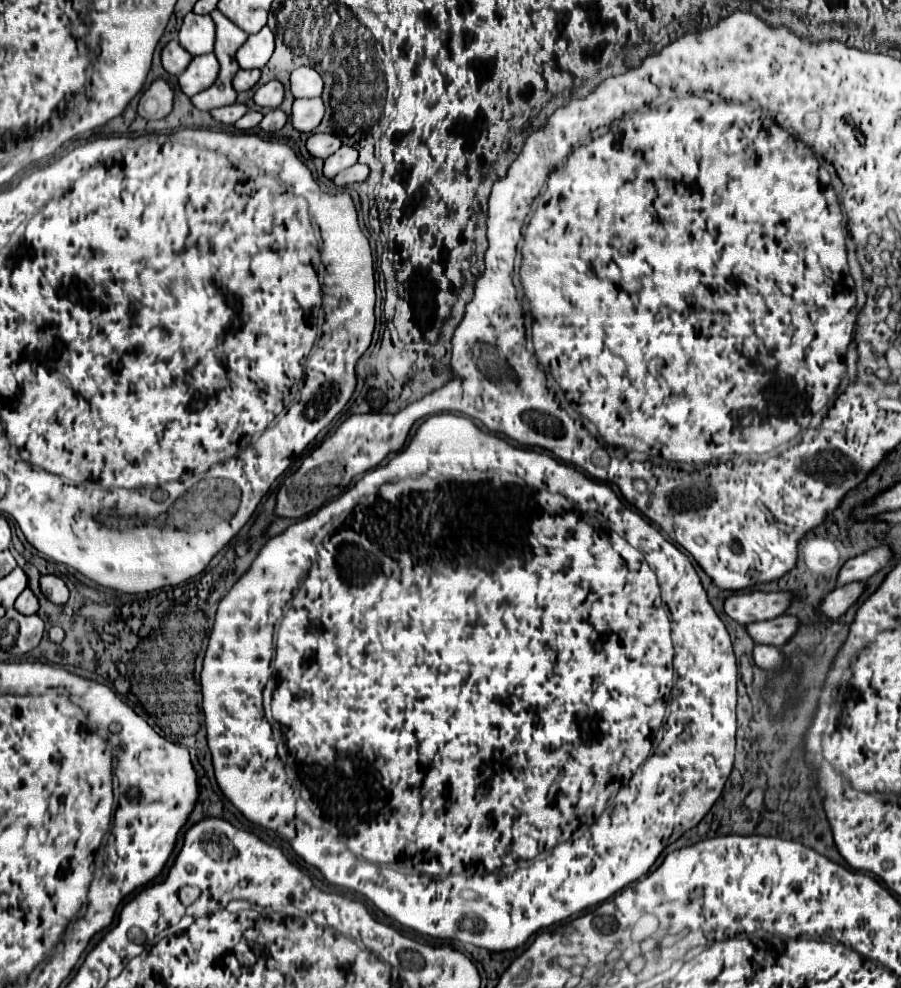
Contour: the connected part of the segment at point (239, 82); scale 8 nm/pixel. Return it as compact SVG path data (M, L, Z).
M240 69L234 77L234 89L236 91L248 91L258 83L258 79L260 79L260 69L252 69L252 71Z

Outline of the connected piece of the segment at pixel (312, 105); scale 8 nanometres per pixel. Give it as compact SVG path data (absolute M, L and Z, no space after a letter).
M312 97L312 99L296 99L292 105L292 113L290 113L290 121L294 125L294 129L310 133L314 131L322 117L326 113L324 101L322 97Z

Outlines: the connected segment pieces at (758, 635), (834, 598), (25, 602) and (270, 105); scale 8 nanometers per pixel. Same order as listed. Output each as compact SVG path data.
M780 615L768 621L754 621L746 625L746 631L754 643L766 643L776 647L786 643L796 633L796 629L798 629L798 619L788 615Z
M850 583L846 587L834 589L832 593L822 597L818 613L824 619L838 619L838 617L842 617L846 613L846 609L860 597L862 589L864 589L864 583Z
M26 587L26 589L22 591L22 595L16 599L14 607L16 607L20 613L24 613L24 615L34 615L34 613L38 611L38 599L36 599L36 595L32 593L30 587Z
M278 79L268 81L266 85L262 85L256 95L254 95L256 105L264 107L264 109L276 109L280 107L280 103L284 101L284 85Z

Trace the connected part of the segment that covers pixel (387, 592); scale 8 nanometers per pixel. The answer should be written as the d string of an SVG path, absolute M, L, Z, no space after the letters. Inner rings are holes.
M440 413L440 415L432 415L432 417L428 417L428 419L426 419L426 421L424 421L424 423L422 423L422 425L420 425L420 429L418 429L418 431L416 431L416 435L414 435L414 437L412 437L412 441L410 441L410 445L408 445L408 447L406 447L406 449L404 449L404 451L402 451L402 453L398 453L398 455L396 455L396 457L394 457L394 459L392 459L392 461L390 461L390 463L388 463L388 465L384 465L384 467L378 467L378 469L372 469L372 471L368 471L368 473L366 473L366 475L364 475L364 477L362 477L362 479L360 479L360 481L358 481L358 483L354 483L354 487L350 487L350 489L348 489L348 491L346 491L346 493L344 493L344 495L340 495L340 497L338 497L338 499L336 499L336 501L332 501L332 503L328 503L328 505L326 505L326 507L320 507L320 509L318 509L318 511L316 511L316 513L312 513L312 515L308 515L308 517L306 517L306 519L302 519L302 521L298 521L298 523L294 523L294 525L290 525L290 527L288 527L288 529L286 529L286 531L284 531L284 533L280 533L280 535L276 535L276 537L272 537L272 539L270 539L270 541L268 541L268 543L266 543L266 545L264 545L264 547L262 547L262 551L260 551L260 553L258 553L258 557L256 557L256 561L254 561L254 563L252 563L252 567L250 567L250 569L248 569L248 571L246 571L246 573L244 573L244 575L242 575L242 577L240 577L240 579L238 579L238 581L236 581L236 585L234 585L234 587L232 587L232 589L230 589L230 591L228 591L228 595L226 595L226 597L224 597L224 599L222 599L222 601L220 601L220 605L218 605L218 611L216 611L216 619L214 619L214 627L212 627L212 633L210 633L210 641L208 641L208 649L206 649L206 657L204 657L204 667L202 667L202 675L200 675L200 683L202 683L202 695L204 695L204 703L202 703L202 709L204 709L204 715L206 715L206 731L208 731L208 747L210 747L210 751L212 751L212 763L214 763L214 775L216 775L216 781L218 781L218 785L220 785L220 789L222 789L222 793L224 793L224 795L226 795L226 797L228 797L228 799L230 799L230 803L232 803L232 805L234 805L234 807L236 807L236 809L238 809L238 811L240 811L240 813L242 813L242 815L244 815L244 817L246 817L246 819L248 819L248 821L252 821L252 823L258 823L258 825L262 825L262 827L266 827L266 829L272 829L272 831L276 831L276 833L278 833L278 835L280 835L280 837L282 837L282 839L286 839L286 841L288 841L288 843L290 843L290 845L292 845L292 847L294 847L294 851L296 851L296 853L298 853L298 855L300 855L300 857L302 857L302 859L304 859L304 861L306 861L306 863L310 863L310 865L314 865L314 867L318 867L318 869L320 869L320 871L322 871L322 875L324 875L324 879L326 879L326 881L328 881L328 883L332 883L332 885L338 885L338 887L344 887L344 889L350 889L350 891L358 891L358 893L362 893L362 895L366 895L366 897L368 897L368 899L370 899L370 901L372 901L372 903L374 903L374 905L375 905L375 906L376 906L376 907L377 907L377 908L378 908L378 909L380 909L380 911L384 911L384 913L386 913L386 915L388 915L388 917L392 917L392 919L396 919L396 921L398 921L398 923L402 923L402 925L404 925L404 927L410 927L410 929L414 929L414 931L418 931L418 933L422 933L422 935L430 935L430 937L433 937L433 938L438 938L438 939L455 939L455 940L458 940L458 941L460 941L460 942L462 942L462 943L472 943L472 945L476 945L476 947L484 947L484 949L490 949L490 951L506 951L506 949L516 949L516 947L520 947L520 945L524 945L524 943L526 943L526 941L528 941L528 937L530 937L530 935L532 935L532 933L536 933L536 931L540 931L540 929L544 929L544 927L550 927L550 925L554 925L554 923L560 923L560 921L564 921L564 919L568 919L568 917L572 917L572 915L578 915L578 913L580 913L580 911L584 911L584 909L588 909L588 907L594 907L594 905L598 905L598 903L602 903L602 901L606 901L606 899L608 899L608 897L612 897L612 895L614 895L614 893L618 893L618 891L622 891L622 889L624 889L624 887L628 887L628 885L630 885L630 883L634 883L634 881L638 881L638 879L642 879L642 877L644 877L644 875L646 875L646 873L648 873L648 871L650 871L650 867L652 867L652 865L654 865L654 861L656 861L656 859L658 859L658 857L660 857L660 853L662 853L662 851L664 851L664 849L666 849L666 845L670 845L670 843L674 843L674 841L676 841L676 839L680 839L680 837L682 837L682 835L684 835L684 833L686 833L686 831L688 831L688 829L692 829L692 827L696 827L696 825L698 825L698 823L700 823L700 821L702 821L702 817L704 817L704 815L706 815L706 813L708 813L708 811L710 811L710 807L712 807L712 803L714 803L714 801L716 801L716 799L718 799L718 795L720 795L720 793L722 793L722 789L724 789L724 783L726 783L726 779L728 779L728 775L730 775L730 771L732 771L732 769L733 769L733 765L734 765L734 759L735 759L735 752L736 752L736 731L737 731L737 716L736 716L736 705L737 705L737 687L736 687L736 659L734 659L734 651L732 651L732 643L730 643L730 635L728 635L728 631L726 631L726 627L724 627L724 623L722 623L722 621L720 621L720 617L718 617L718 615L716 615L716 611L714 611L714 609L712 609L712 605L710 605L710 601L708 601L708 597L706 597L706 591L704 591L704 587L702 587L702 583L700 583L700 577L698 577L698 575L696 575L696 571L694 571L694 567L692 567L692 563L690 563L690 559L688 559L688 557L686 557L686 555L684 555L684 553L682 553L682 551L680 551L680 549L678 549L678 547L674 547L674 545L672 545L672 543L670 543L670 541L668 541L668 539L664 539L664 537L662 537L662 533L660 533L660 531L658 531L658 529L656 529L656 527L654 527L654 525L652 525L652 523L648 523L648 521L646 521L646 519L644 519L644 517L642 517L642 515L638 515L638 513L636 513L636 511L632 511L632 509L628 509L628 507L626 507L626 505L624 505L624 503L622 503L622 501L620 501L620 499L618 499L618 497L616 497L616 493L614 493L614 491L612 491L612 489L610 489L610 487L608 487L608 485L602 485L602 483L598 483L598 481L592 481L592 479L591 479L591 478L590 478L590 477L588 477L588 476L587 476L587 475L586 475L586 474L584 474L584 473L581 473L581 472L580 472L580 471L577 471L577 470L576 470L576 469L574 469L574 468L572 468L572 467L566 467L566 465L558 465L558 461L556 461L556 459L554 459L554 457L550 457L550 455L546 455L546 453L536 453L536 451L528 451L528 449L520 449L520 447L512 447L512 445L510 445L510 443L506 443L506 441L504 441L504 439L500 439L500 437L498 437L498 435L494 435L494 433L482 433L482 431L480 431L480 429L478 429L478 427L476 427L476 425L474 425L474 423L472 423L472 421L470 421L470 419L468 419L468 417L460 417L460 415L452 415L452 413ZM280 619L282 619L282 623L280 623L280 629L278 629L278 641L276 641L276 645L275 645L275 651L276 651L276 654L275 654L275 657L274 657L274 667L275 667L275 671L274 671L274 673L273 673L273 671L272 671L272 669L271 669L271 665L272 665L272 660L273 660L273 656L274 656L274 640L273 640L273 637L274 637L274 633L275 633L275 631L276 631L276 628L275 628L275 627L276 627L276 625L278 625L278 621L280 621ZM272 675L273 675L273 676L274 676L274 677L282 677L282 678L284 678L284 679L285 679L285 680L284 680L284 679L283 679L283 681L285 681L285 682L283 682L283 683L285 683L285 684L286 684L286 683L287 683L287 682L288 682L288 687L276 687L276 688L275 688L275 689L274 689L274 692L273 692L273 699L272 699L272 713L273 713L273 718L274 718L274 720L275 720L275 721L276 721L276 723L277 723L277 724L279 724L279 725L281 725L281 726L282 726L282 733L284 733L284 737L286 737L286 743L288 743L288 749L290 749L290 753L292 753L292 757L294 757L294 761L296 761L296 767L298 767L298 769L302 769L302 765L308 765L308 771L306 771L306 773L304 773L304 779L308 779L308 781L300 781L300 783L302 783L302 785L304 785L304 787L306 787L306 789L308 789L308 791L310 791L310 808L305 808L305 807L304 807L304 808L303 808L303 807L302 807L302 806L301 806L301 803L300 803L300 802L301 802L301 801L299 801L299 800L300 800L300 799L301 799L301 798L300 798L300 795L295 795L295 796L296 796L296 801L294 801L294 793L296 793L296 791L294 791L294 787L292 787L292 783L290 783L290 779L288 779L288 775L286 775L286 769L284 769L284 765L282 765L282 761L280 761L280 757L278 757L278 751L276 751L276 741L274 741L274 733L272 733L272 727L270 727L270 723L268 723L268 719L266 719L266 717L265 717L265 714L264 714L264 707L262 707L262 691L264 691L264 688L265 688L265 687L266 687L266 684L267 684L267 682L268 682L268 680L269 680L269 679L270 679L270 678L271 678L271 676L272 676ZM662 725L664 725L664 735L662 735L662 739L660 739L660 743L658 743L658 745L654 745L654 739L656 739L656 731L660 731L660 727L662 727Z

